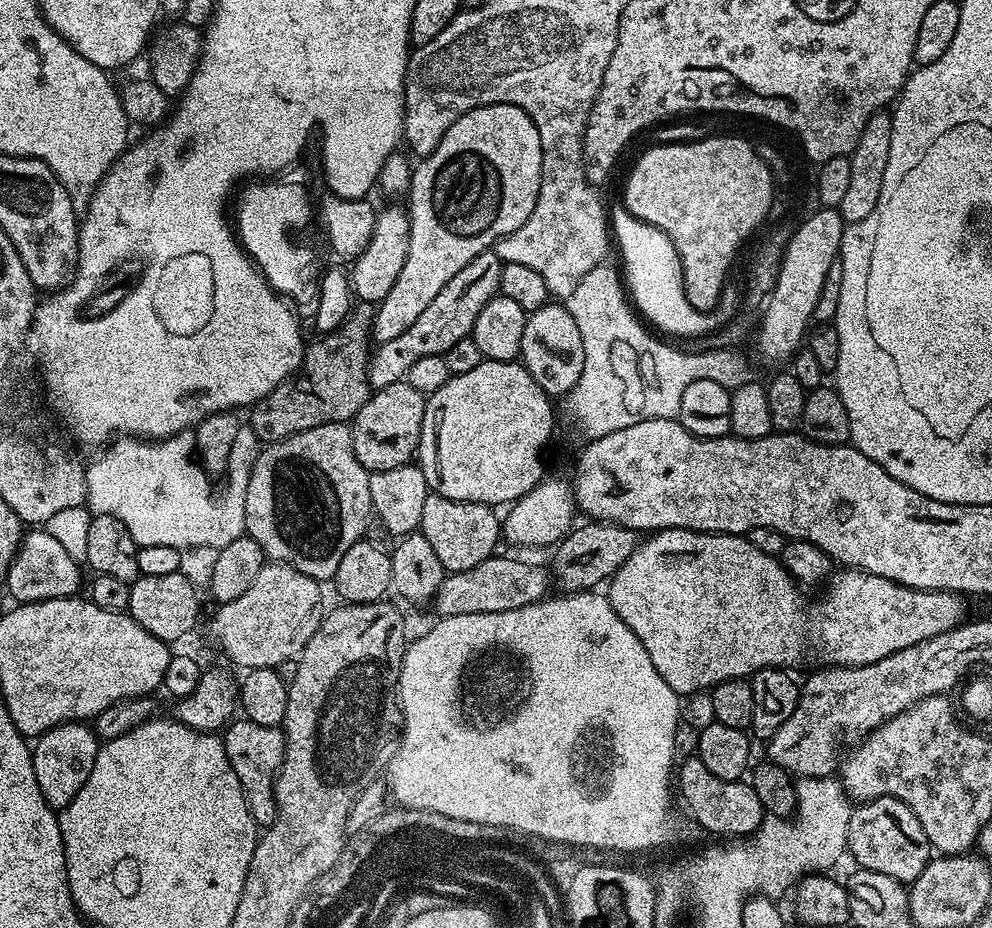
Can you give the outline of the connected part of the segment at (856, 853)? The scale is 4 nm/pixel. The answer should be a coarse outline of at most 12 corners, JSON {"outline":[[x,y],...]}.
{"outline":[[889,796],[853,807],[859,867],[911,882],[934,849],[910,806]]}

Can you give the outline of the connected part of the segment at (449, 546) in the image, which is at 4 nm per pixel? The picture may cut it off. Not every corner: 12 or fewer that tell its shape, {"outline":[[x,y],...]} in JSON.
{"outline":[[430,494],[419,532],[445,573],[502,540],[497,509]]}

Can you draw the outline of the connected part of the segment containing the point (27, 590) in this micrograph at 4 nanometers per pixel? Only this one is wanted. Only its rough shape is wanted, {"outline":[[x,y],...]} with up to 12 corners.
{"outline":[[48,530],[23,533],[8,565],[16,604],[75,596],[80,568]]}

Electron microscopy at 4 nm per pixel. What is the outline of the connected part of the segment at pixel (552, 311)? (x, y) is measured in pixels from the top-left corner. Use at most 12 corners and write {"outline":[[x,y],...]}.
{"outline":[[563,303],[528,313],[519,359],[564,398],[582,374],[582,334]]}

